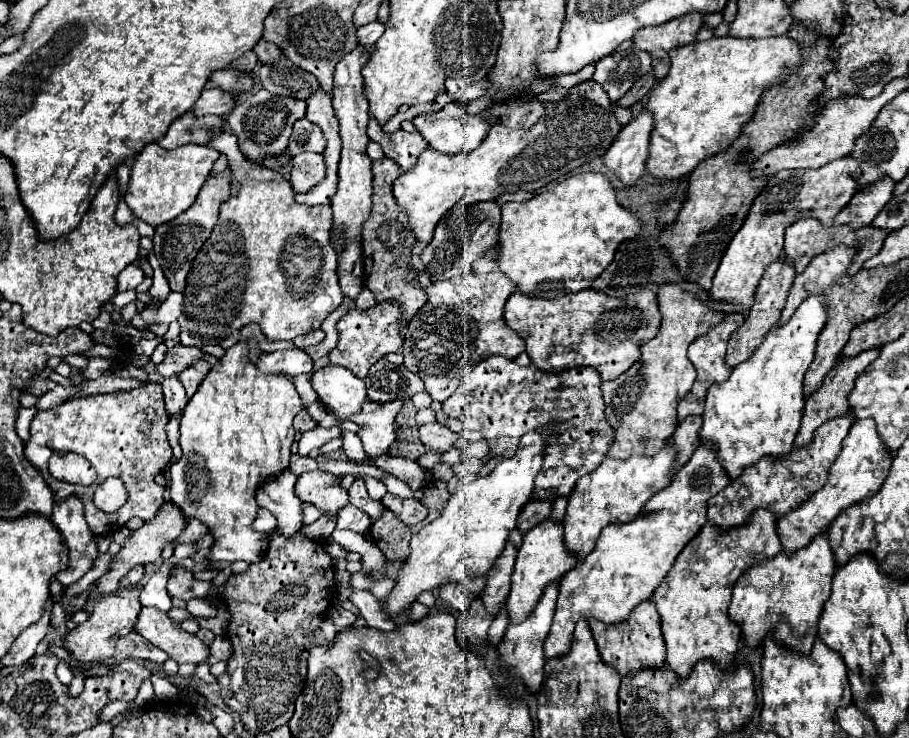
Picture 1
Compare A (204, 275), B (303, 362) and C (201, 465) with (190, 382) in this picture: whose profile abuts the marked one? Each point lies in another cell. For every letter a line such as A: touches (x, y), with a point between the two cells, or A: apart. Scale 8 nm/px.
A: apart
B: apart
C: touches (201, 383)

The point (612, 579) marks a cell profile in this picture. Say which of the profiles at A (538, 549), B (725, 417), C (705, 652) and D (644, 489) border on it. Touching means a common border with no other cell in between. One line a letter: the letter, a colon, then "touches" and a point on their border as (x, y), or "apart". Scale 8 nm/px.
A: touches (568, 571)
B: touches (717, 459)
C: touches (675, 559)
D: touches (627, 521)

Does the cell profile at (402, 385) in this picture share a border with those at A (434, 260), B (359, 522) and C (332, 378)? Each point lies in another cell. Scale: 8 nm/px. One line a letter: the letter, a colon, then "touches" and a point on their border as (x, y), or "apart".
A: apart
B: apart
C: touches (365, 390)

